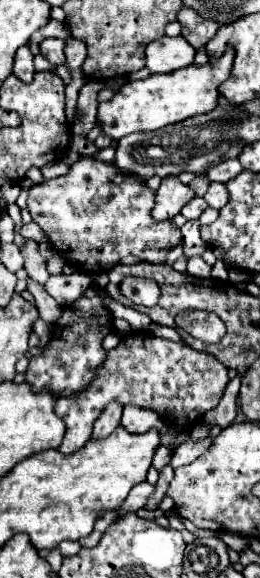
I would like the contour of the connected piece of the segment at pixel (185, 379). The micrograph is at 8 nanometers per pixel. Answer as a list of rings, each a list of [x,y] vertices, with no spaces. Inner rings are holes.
[[[128,332],[116,348],[108,350],[102,368],[86,390],[56,400],[54,412],[66,424],[66,434],[58,450],[62,454],[80,450],[92,434],[94,420],[110,402],[150,408],[164,420],[170,420],[178,430],[190,430],[198,418],[218,406],[228,380],[226,366],[206,352],[198,352],[184,342],[158,338],[150,332]]]

